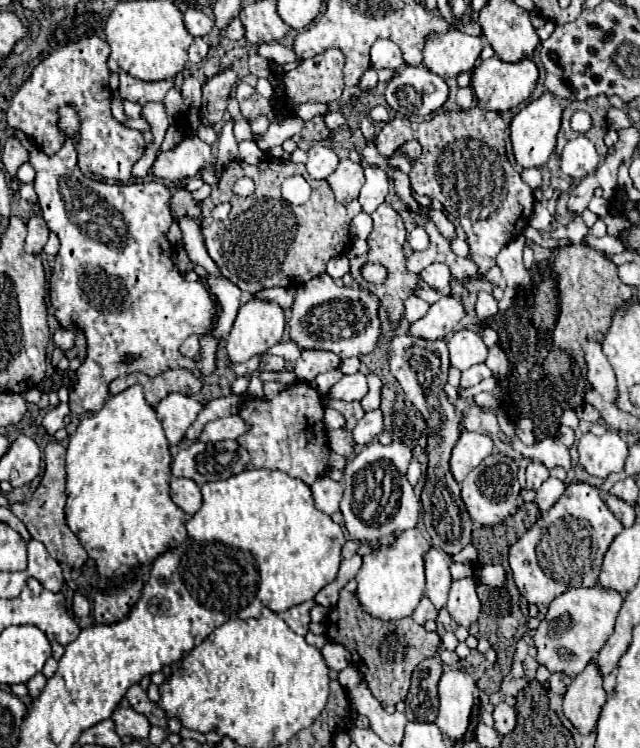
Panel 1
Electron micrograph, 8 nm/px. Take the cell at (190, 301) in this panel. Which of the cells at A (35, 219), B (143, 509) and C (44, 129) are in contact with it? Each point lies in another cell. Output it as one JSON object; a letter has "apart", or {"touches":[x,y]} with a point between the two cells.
{"A":{"touches":[44,220]},"B":{"touches":[96,411]},"C":{"touches":[89,176]}}

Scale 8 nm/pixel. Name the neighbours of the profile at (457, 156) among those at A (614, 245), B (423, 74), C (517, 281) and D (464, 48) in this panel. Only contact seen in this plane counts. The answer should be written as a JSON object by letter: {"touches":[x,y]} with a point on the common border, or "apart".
{"A":"apart","B":{"touches":[414,119]},"C":{"touches":[503,248]},"D":"apart"}

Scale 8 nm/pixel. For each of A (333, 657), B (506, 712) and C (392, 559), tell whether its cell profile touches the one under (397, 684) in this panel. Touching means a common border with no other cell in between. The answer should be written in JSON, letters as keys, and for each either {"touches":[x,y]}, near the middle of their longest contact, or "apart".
{"A":{"touches":[344,646]},"B":"apart","C":{"touches":[377,617]}}

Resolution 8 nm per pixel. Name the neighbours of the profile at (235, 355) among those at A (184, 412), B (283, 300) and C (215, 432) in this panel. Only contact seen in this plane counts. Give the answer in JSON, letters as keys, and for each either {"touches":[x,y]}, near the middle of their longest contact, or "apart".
{"A":"apart","B":{"touches":[270,301]},"C":"apart"}

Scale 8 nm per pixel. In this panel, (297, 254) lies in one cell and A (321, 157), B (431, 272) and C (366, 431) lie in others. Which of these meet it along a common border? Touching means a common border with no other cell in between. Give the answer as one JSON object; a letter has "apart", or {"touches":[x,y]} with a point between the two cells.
{"A":{"touches":[311,176]},"B":"apart","C":"apart"}

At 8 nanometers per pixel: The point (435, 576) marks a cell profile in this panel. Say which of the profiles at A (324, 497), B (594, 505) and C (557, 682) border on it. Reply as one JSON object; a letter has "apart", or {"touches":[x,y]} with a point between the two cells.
{"A":"apart","B":"apart","C":"apart"}

